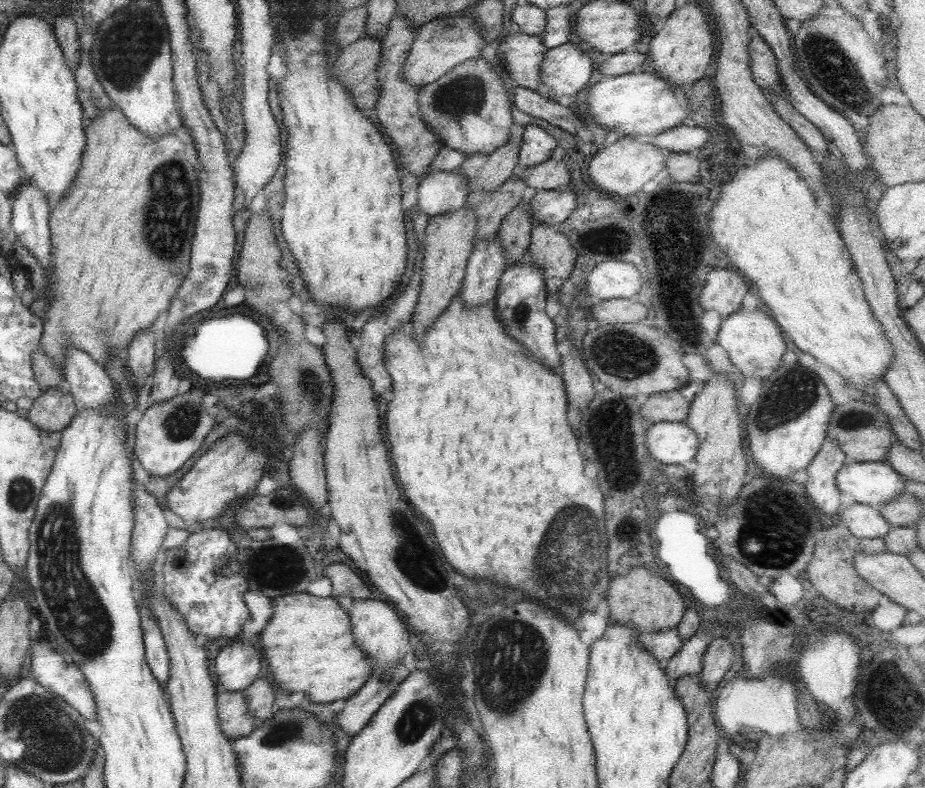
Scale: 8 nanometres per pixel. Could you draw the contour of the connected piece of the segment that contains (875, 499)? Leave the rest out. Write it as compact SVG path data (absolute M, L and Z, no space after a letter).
M882 461L848 463L837 470L837 511L851 504L865 504L873 510L903 491L903 479Z

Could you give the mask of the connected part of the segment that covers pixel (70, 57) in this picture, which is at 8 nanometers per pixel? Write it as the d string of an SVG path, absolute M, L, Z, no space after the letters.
M61 14L52 23L54 35L67 66L74 72L81 45L78 41L76 23L69 14Z

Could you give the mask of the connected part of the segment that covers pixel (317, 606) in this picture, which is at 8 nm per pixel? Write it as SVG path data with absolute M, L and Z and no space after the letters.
M344 564L326 566L320 576L330 582L331 596L311 596L305 592L270 600L271 616L258 634L257 649L267 664L273 684L277 684L283 694L301 692L309 701L324 704L355 694L373 668L368 656L354 643L349 617L335 598L348 596L365 600L373 593L366 579Z

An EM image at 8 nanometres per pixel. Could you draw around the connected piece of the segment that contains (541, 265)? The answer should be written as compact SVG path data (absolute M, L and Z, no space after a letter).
M547 225L532 228L526 252L533 265L541 272L545 292L558 293L563 280L573 268L575 251L565 235Z

